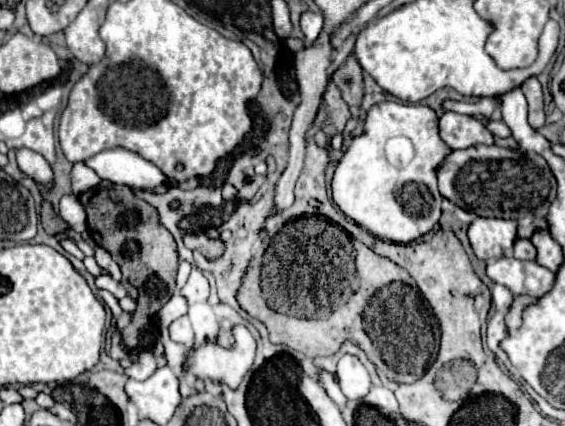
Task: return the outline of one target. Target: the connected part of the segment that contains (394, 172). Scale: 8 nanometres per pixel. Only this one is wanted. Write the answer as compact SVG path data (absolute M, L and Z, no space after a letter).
M381 102L375 104L365 122L365 132L359 138L353 138L345 156L339 160L331 188L335 204L361 228L369 230L381 240L391 240L407 244L417 240L435 228L441 218L443 196L437 190L437 172L443 160L449 156L451 148L439 136L439 118L435 110L421 104L397 104Z

